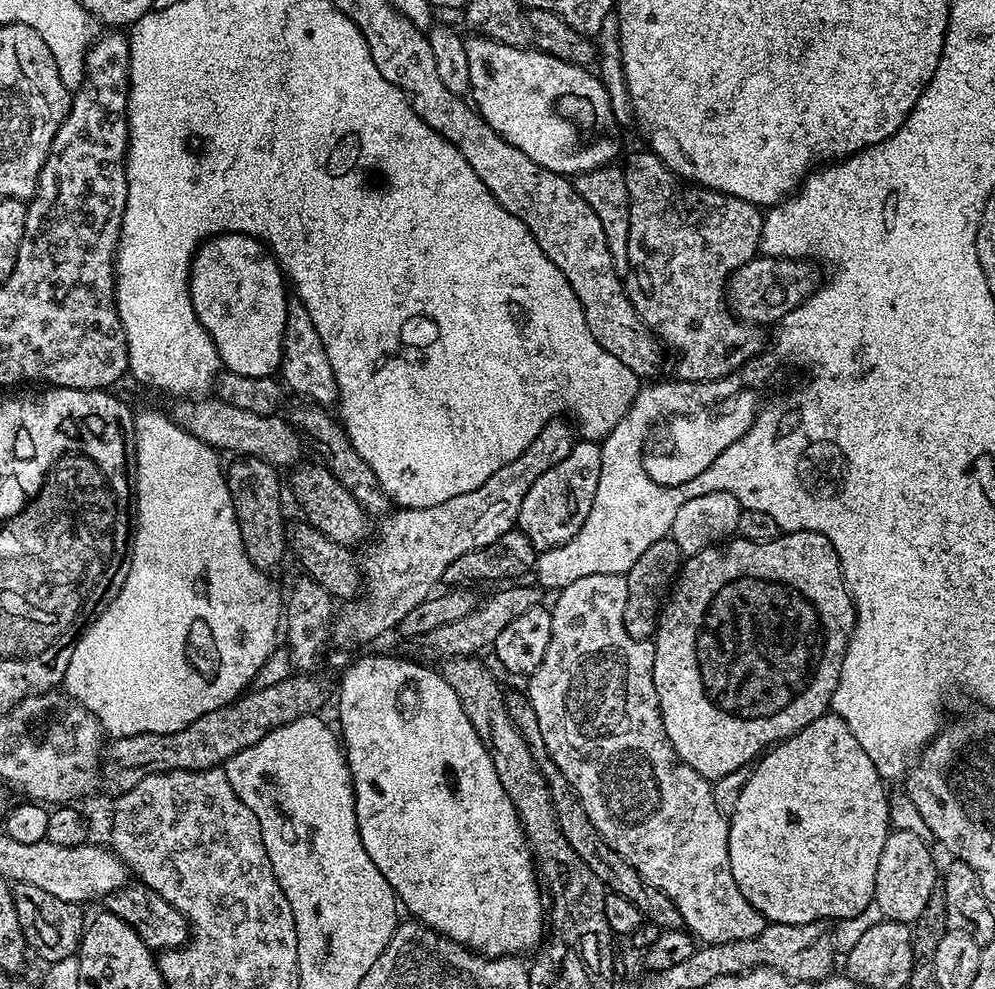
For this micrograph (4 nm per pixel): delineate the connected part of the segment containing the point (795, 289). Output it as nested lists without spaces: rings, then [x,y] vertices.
[[[757,255],[748,260],[741,268],[732,273],[726,289],[730,308],[739,319],[747,324],[765,326],[783,321],[786,314],[790,314],[809,300],[816,293],[818,281],[816,281],[815,263],[806,260],[786,260],[774,256]]]

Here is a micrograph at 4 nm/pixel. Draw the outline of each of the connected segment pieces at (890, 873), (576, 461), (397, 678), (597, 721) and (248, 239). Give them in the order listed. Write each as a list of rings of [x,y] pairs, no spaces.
[[[889,831],[886,846],[882,846],[882,858],[878,858],[878,878],[874,903],[889,920],[911,925],[926,910],[926,904],[938,890],[938,868],[932,857],[929,841],[918,838],[918,834]]]
[[[575,443],[570,454],[562,458],[550,470],[546,470],[526,490],[526,498],[522,498],[520,507],[519,531],[530,538],[532,545],[538,550],[557,548],[582,530],[586,518],[590,514],[590,506],[594,506],[594,494],[598,490],[598,474],[602,466],[600,457],[601,445]]]
[[[364,656],[357,664],[352,664],[348,668],[348,673],[344,676],[344,681],[340,684],[340,728],[339,735],[342,737],[342,747],[348,757],[348,768],[352,772],[352,789],[356,791],[356,821],[358,822],[358,830],[362,838],[362,846],[366,850],[366,854],[370,854],[370,858],[374,862],[374,866],[378,866],[378,870],[382,870],[382,874],[390,882],[390,886],[396,891],[397,901],[401,905],[404,904],[409,908],[411,915],[419,920],[421,924],[428,928],[433,928],[435,932],[441,932],[443,936],[449,936],[454,942],[463,944],[465,948],[480,953],[481,956],[495,958],[497,956],[514,956],[519,957],[520,952],[535,953],[541,947],[542,941],[546,936],[546,900],[542,895],[542,884],[538,879],[538,864],[534,859],[532,845],[528,843],[528,837],[524,835],[524,828],[520,824],[520,815],[517,814],[515,806],[506,790],[502,786],[502,782],[498,778],[498,770],[494,768],[494,762],[488,753],[488,747],[482,742],[482,738],[476,732],[474,726],[470,722],[470,718],[466,714],[466,710],[462,706],[462,702],[458,698],[458,694],[454,694],[454,690],[440,675],[439,671],[423,668],[420,664],[415,664],[412,660],[399,660],[396,656]]]
[[[590,574],[590,578],[578,578],[578,582],[570,582],[570,586],[559,589],[556,605],[551,605],[552,637],[550,646],[546,646],[546,658],[527,677],[526,695],[534,706],[534,714],[538,718],[538,730],[542,730],[542,742],[548,751],[548,757],[562,770],[568,785],[578,794],[582,806],[586,806],[586,814],[590,814],[590,822],[598,826],[602,838],[615,852],[622,854],[638,874],[646,882],[658,886],[678,906],[678,910],[684,919],[684,928],[697,941],[704,944],[721,944],[722,942],[742,942],[742,938],[755,938],[762,934],[766,921],[761,912],[756,912],[750,902],[738,890],[734,882],[734,874],[728,876],[730,870],[730,854],[728,853],[728,825],[729,821],[715,805],[713,785],[698,770],[694,770],[688,764],[684,764],[676,754],[676,750],[668,734],[664,729],[664,716],[660,713],[660,699],[654,680],[654,662],[656,661],[656,645],[652,640],[635,640],[628,633],[628,627],[624,621],[624,611],[628,601],[628,578],[624,574]]]
[[[224,232],[221,236],[203,241],[197,248],[196,255],[192,258],[192,274],[188,277],[194,314],[216,343],[216,348],[220,351],[220,364],[227,371],[246,378],[275,377],[281,371],[283,336],[290,307],[290,300],[284,293],[284,284],[286,288],[286,277],[277,257],[262,246],[255,236]]]

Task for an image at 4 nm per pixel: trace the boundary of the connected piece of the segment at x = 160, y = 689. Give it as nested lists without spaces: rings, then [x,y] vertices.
[[[137,411],[135,413],[136,421],[136,435],[134,437],[134,545],[130,550],[130,563],[126,568],[126,582],[122,586],[122,590],[116,593],[116,597],[107,604],[104,608],[101,617],[98,622],[92,627],[92,632],[84,640],[84,644],[78,645],[78,651],[76,652],[76,660],[70,667],[70,672],[67,675],[67,681],[63,684],[63,691],[67,695],[71,696],[73,700],[77,700],[82,707],[86,710],[90,710],[90,714],[94,714],[94,718],[98,718],[100,727],[104,729],[105,733],[109,737],[119,738],[121,736],[137,736],[138,734],[170,734],[177,728],[183,728],[185,723],[190,720],[197,720],[202,718],[206,714],[210,714],[217,708],[217,706],[223,706],[231,704],[232,701],[240,699],[244,695],[246,689],[253,683],[256,675],[259,672],[259,668],[263,665],[264,660],[270,658],[273,651],[278,648],[278,642],[276,642],[276,635],[278,637],[282,632],[282,596],[272,589],[272,584],[268,581],[269,577],[265,573],[258,571],[257,568],[252,565],[250,558],[246,554],[246,550],[243,546],[243,538],[240,533],[240,527],[238,522],[234,519],[234,513],[232,511],[232,499],[230,498],[230,486],[228,485],[228,478],[226,475],[225,465],[222,463],[216,464],[216,456],[218,457],[217,449],[209,448],[206,442],[201,440],[192,439],[191,434],[184,431],[175,420],[172,419],[171,415],[164,416],[145,416],[144,413]]]

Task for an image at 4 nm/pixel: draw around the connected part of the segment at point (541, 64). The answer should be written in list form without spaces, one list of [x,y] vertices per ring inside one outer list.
[[[472,34],[472,37],[469,35],[465,39],[464,49],[470,62],[470,96],[478,105],[480,117],[491,128],[494,128],[502,139],[510,142],[510,146],[518,146],[518,150],[522,150],[522,154],[526,154],[526,158],[534,158],[538,162],[538,166],[546,166],[546,170],[569,178],[583,176],[586,172],[593,172],[595,168],[611,165],[615,161],[612,159],[616,156],[616,136],[612,131],[617,131],[618,125],[616,123],[616,117],[612,115],[610,98],[604,88],[604,81],[600,79],[595,71],[589,70],[587,67],[580,67],[578,65],[572,65],[570,62],[558,60],[550,54],[533,50],[532,48],[515,48],[514,46],[499,44],[493,40],[489,40],[487,36],[481,36],[479,34]]]

